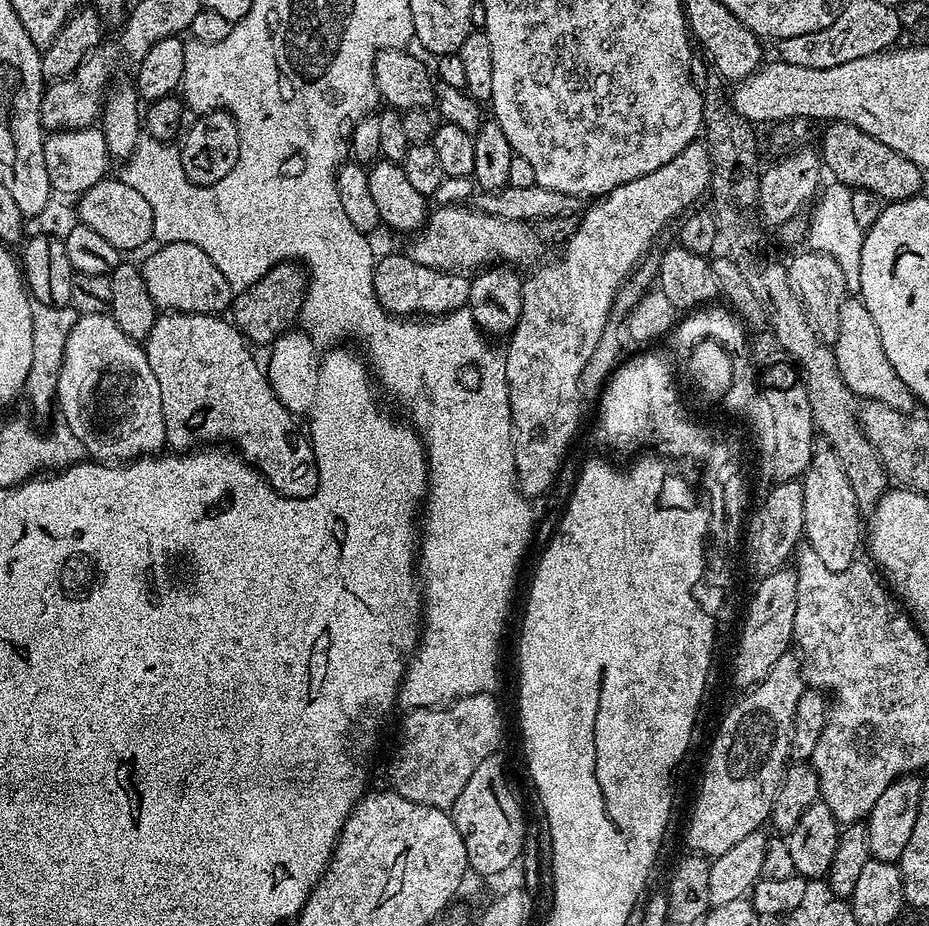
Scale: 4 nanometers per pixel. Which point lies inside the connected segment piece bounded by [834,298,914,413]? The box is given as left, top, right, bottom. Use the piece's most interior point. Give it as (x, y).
(863, 364)

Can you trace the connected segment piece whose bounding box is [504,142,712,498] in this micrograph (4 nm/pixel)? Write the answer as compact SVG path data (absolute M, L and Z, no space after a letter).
M700 142L690 143L674 158L670 158L666 166L642 178L634 178L597 199L593 203L596 205L579 217L574 234L559 249L560 257L523 277L522 312L514 330L507 337L504 361L506 382L510 386L516 485L524 496L535 498L544 491L545 495L553 487L553 480L569 455L568 443L580 424L580 379L586 362L590 362L590 354L594 354L594 346L598 346L605 328L609 327L608 314L613 311L616 293L625 285L636 263L647 254L656 235L672 219L675 221L681 215L682 208L694 203L703 192L705 195L711 183L712 158L707 147Z

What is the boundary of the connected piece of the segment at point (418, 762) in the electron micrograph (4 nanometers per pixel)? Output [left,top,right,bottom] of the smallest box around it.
[388,692,504,810]

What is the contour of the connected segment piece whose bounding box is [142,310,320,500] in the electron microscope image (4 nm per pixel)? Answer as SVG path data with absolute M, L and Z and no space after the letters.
M164 310L157 315L156 320L150 326L147 336L142 341L142 347L146 358L150 362L150 370L154 370L154 378L158 378L158 390L162 392L162 414L164 415L164 425L166 426L166 444L169 449L196 450L201 446L216 446L223 442L243 456L267 480L272 489L276 492L281 492L286 498L307 500L320 488L318 466L314 458L312 441L302 431L301 425L300 428L296 425L297 417L289 412L286 405L274 394L272 383L268 380L267 371L262 367L261 361L259 364L252 357L251 350L253 351L253 349L250 347L249 341L245 340L244 335L240 333L240 329L232 323L231 319L225 318L223 315L207 316L206 314L194 314L193 312L169 312Z

